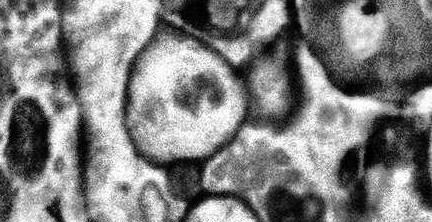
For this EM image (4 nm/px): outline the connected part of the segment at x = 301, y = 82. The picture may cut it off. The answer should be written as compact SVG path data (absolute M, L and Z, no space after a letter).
M277 39L274 49L246 64L246 125L242 127L258 127L264 131L272 127L276 133L290 133L302 121L308 105L308 87L306 77L296 73L296 55L300 55L296 45Z

